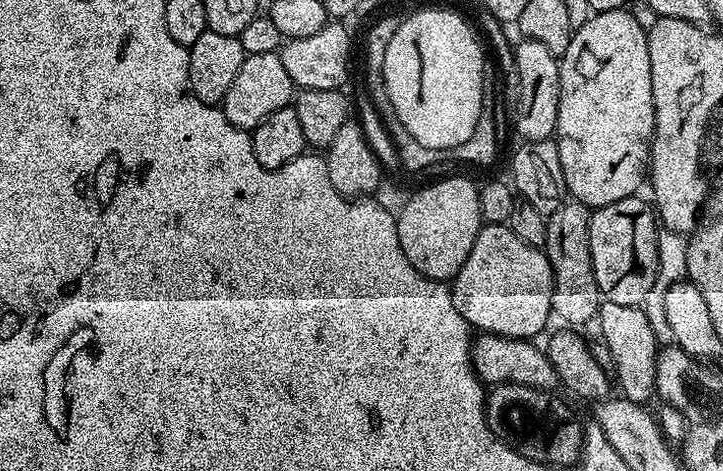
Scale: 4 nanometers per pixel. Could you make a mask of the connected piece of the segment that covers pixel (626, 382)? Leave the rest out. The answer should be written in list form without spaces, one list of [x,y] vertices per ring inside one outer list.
[[[604,300],[598,313],[598,325],[600,324],[599,339],[610,350],[610,368],[619,395],[635,404],[647,405],[648,399],[656,396],[658,343],[656,344],[656,332],[652,329],[652,320],[644,310],[640,306],[618,306],[618,302]]]

